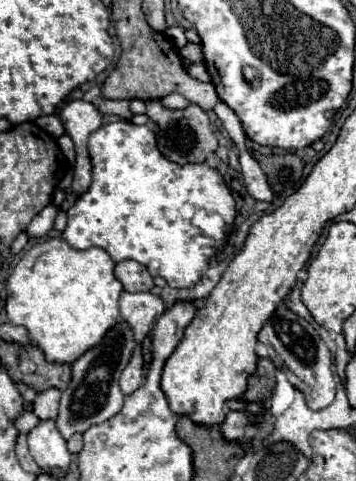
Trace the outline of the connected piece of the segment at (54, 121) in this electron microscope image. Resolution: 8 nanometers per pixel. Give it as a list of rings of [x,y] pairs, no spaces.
[[[55,115],[39,117],[35,123],[37,123],[37,125],[41,125],[41,129],[45,129],[47,133],[51,133],[55,139],[59,139],[61,135],[65,135],[65,129],[63,129],[63,125],[61,125],[59,117],[55,117]]]

